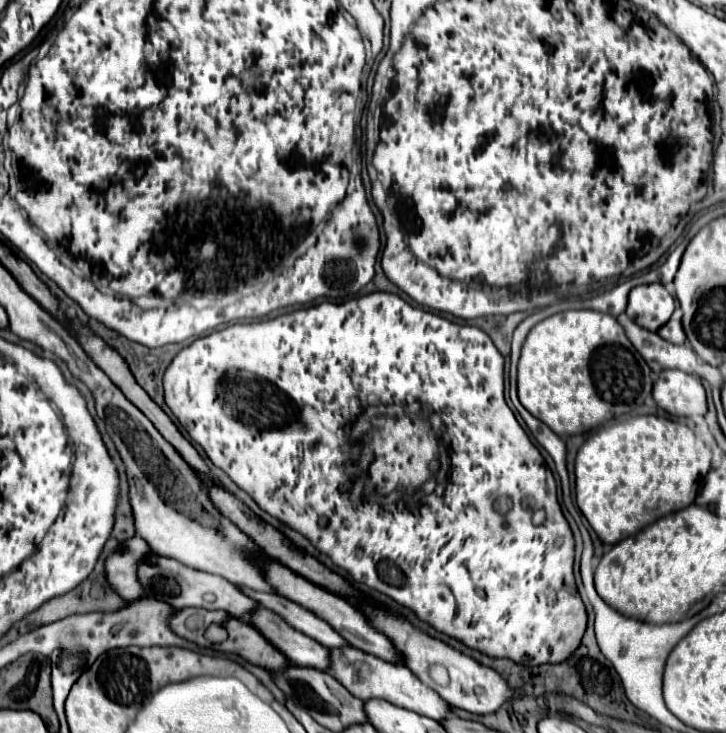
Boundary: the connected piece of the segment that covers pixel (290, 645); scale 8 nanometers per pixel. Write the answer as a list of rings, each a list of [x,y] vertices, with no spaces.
[[[269,609],[255,611],[251,615],[251,623],[259,627],[259,631],[287,657],[295,659],[299,667],[315,667],[319,671],[331,669],[331,651],[317,643],[315,639],[303,635],[293,629],[281,615],[275,615]]]

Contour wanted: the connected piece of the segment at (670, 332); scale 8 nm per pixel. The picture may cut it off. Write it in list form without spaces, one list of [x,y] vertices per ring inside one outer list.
[[[677,309],[671,316],[671,319],[657,331],[663,339],[675,343],[675,345],[681,345],[685,343],[685,333],[683,333],[683,327],[681,327],[681,309]]]

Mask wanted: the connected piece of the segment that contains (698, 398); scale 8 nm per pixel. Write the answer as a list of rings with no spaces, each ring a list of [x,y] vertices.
[[[661,371],[653,383],[653,399],[671,415],[689,417],[707,413],[705,389],[699,377],[693,377],[685,371]]]

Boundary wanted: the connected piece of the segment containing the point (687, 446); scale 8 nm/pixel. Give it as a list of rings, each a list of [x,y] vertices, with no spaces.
[[[639,415],[623,421],[613,421],[597,429],[593,435],[589,435],[589,439],[577,451],[575,501],[581,513],[587,517],[589,525],[599,535],[599,539],[607,545],[613,545],[621,539],[635,535],[659,517],[691,505],[709,467],[709,447],[683,423],[659,415]]]

